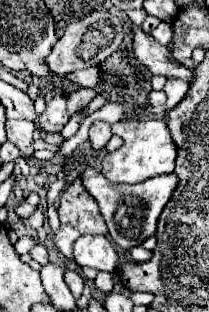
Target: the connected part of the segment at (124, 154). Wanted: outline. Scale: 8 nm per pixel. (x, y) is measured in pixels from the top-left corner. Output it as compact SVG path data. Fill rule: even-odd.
M128 118L128 120L116 122L112 126L112 132L118 134L124 140L124 144L116 152L110 152L102 158L102 174L110 182L136 184L136 182L148 180L158 174L174 172L174 160L176 160L178 152L176 152L176 144L174 144L164 120L160 120L160 118L150 118L150 120Z

